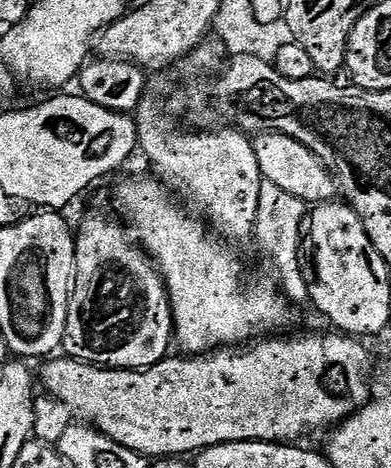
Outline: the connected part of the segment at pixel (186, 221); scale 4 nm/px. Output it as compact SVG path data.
M147 176L124 181L115 190L114 200L122 211L121 219L136 233L137 243L154 261L166 283L174 311L173 339L177 347L179 344L186 354L205 354L227 346L242 346L263 333L273 333L273 328L288 327L295 309L285 296L274 296L273 290L262 284L246 289L242 285L242 264L230 249L233 247L211 234L197 215L189 216L161 180Z

